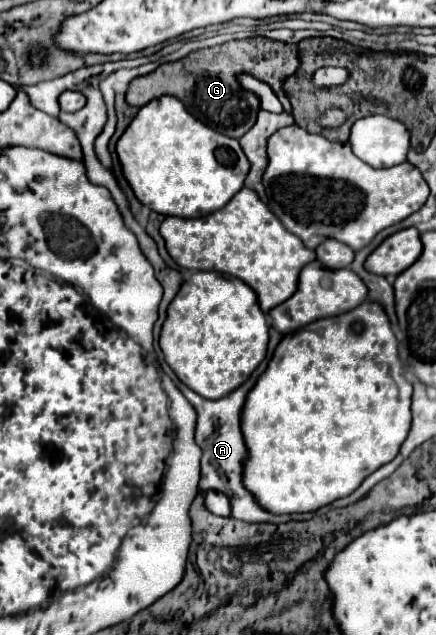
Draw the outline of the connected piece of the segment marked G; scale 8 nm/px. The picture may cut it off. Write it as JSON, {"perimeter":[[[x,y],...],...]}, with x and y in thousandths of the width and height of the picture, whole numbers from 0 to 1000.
{"perimeter":[[[596,57],[532,63],[450,79],[408,98],[372,101],[353,113],[307,123],[294,135],[289,161],[298,167],[321,170],[353,154],[390,148],[404,151],[431,170],[431,176],[440,176],[440,183],[477,195],[486,205],[518,211],[528,217],[555,217],[583,198],[583,186],[592,176],[592,154],[546,132],[541,117],[569,113],[592,126],[624,132],[624,142],[647,142],[647,129],[665,117],[674,117],[683,101],[688,98],[679,69],[633,66]]]}

